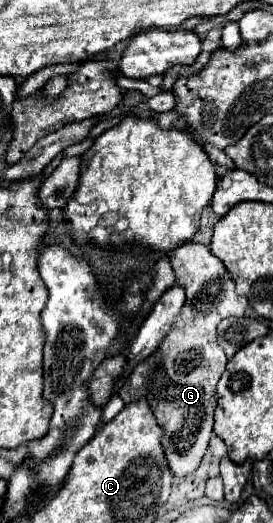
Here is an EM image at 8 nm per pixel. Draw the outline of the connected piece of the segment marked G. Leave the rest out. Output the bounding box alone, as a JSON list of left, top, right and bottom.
[119,242,249,476]

